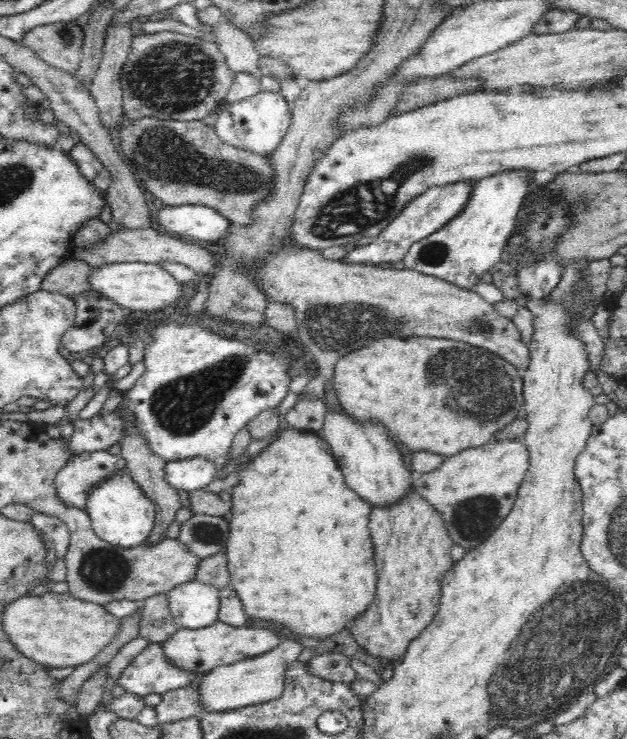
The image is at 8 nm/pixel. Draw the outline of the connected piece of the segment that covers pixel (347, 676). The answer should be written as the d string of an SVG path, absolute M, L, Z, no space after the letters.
M324 650L312 657L307 663L310 673L314 673L314 675L320 675L320 677L331 681L350 684L352 680L358 678L358 675L350 667L349 660L350 657L343 653Z

